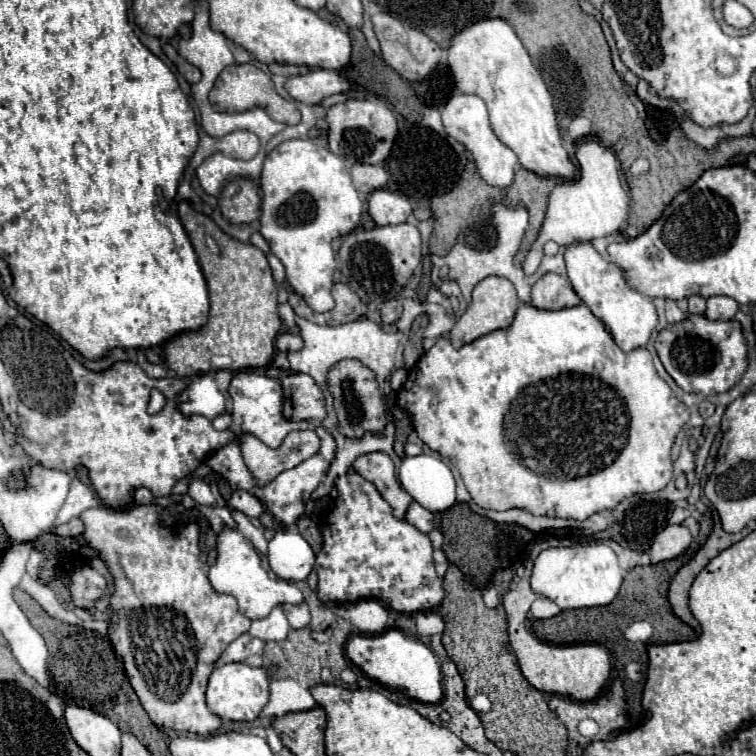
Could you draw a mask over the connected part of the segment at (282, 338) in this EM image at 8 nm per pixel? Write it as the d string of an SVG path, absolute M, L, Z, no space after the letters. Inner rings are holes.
M281 333L275 341L277 349L283 351L283 353L289 353L289 351L299 351L303 347L303 341L299 335L291 335L291 333Z

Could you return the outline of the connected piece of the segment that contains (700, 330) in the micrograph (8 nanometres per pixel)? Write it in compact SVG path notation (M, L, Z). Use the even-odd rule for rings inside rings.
M689 315L687 319L661 329L655 349L663 367L683 391L705 397L729 391L741 381L747 369L747 341L741 323L733 319L711 321L705 315Z

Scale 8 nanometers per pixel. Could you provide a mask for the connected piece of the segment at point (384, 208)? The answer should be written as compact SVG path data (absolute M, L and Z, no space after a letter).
M387 189L373 191L369 195L369 207L367 209L379 227L405 223L413 211L405 197L393 193L393 191L387 191Z

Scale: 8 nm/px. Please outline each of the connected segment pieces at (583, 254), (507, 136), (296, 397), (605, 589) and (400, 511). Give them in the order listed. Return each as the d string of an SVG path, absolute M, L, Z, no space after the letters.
M589 243L569 245L565 261L567 261L567 275L575 293L591 309L591 313L603 321L617 347L621 351L633 351L637 347L645 347L657 325L657 313L651 299L639 291L629 289L625 285L621 269L613 265L607 257L599 255Z
M485 19L463 29L451 39L447 61L457 89L479 95L485 101L495 135L517 153L525 169L541 173L541 177L575 177L577 167L563 147L553 97L509 23L503 19Z
M287 375L283 381L283 417L287 421L323 421L327 415L325 395L313 377Z
M605 543L545 549L535 559L531 575L533 591L549 597L561 609L607 605L615 599L621 581L623 581L623 569L619 567L615 551Z
M367 453L353 461L353 469L371 481L381 497L391 505L393 515L397 519L403 519L407 513L407 507L411 505L413 497L401 487L401 483L395 477L395 465L387 453Z

